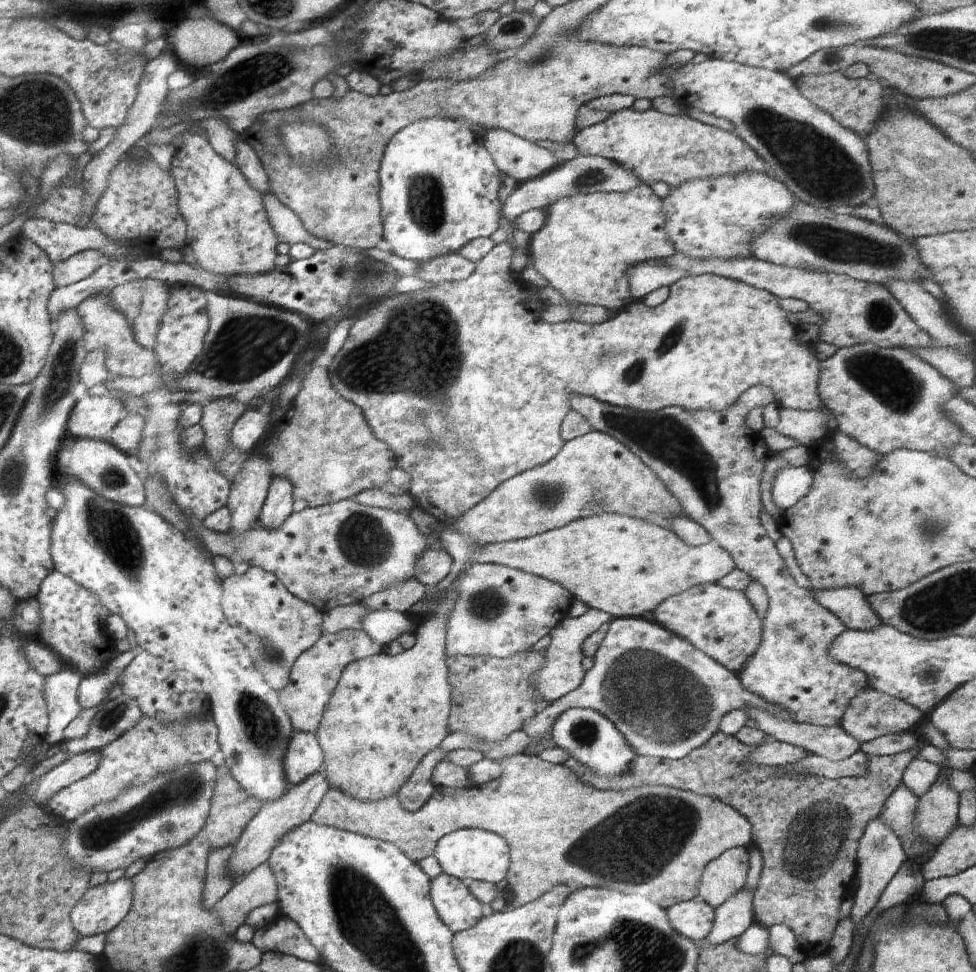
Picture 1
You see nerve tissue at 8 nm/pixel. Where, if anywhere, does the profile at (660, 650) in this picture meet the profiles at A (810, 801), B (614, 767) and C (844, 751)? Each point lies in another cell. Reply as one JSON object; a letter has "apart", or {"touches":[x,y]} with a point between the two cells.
{"A":{"touches":[681,757]},"B":{"touches":[606,718]},"C":{"touches":[769,713]}}

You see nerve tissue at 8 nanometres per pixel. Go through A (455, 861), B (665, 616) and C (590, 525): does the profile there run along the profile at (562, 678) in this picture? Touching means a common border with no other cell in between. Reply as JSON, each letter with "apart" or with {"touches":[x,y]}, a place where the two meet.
{"A":"apart","B":"apart","C":{"touches":[602,610]}}

